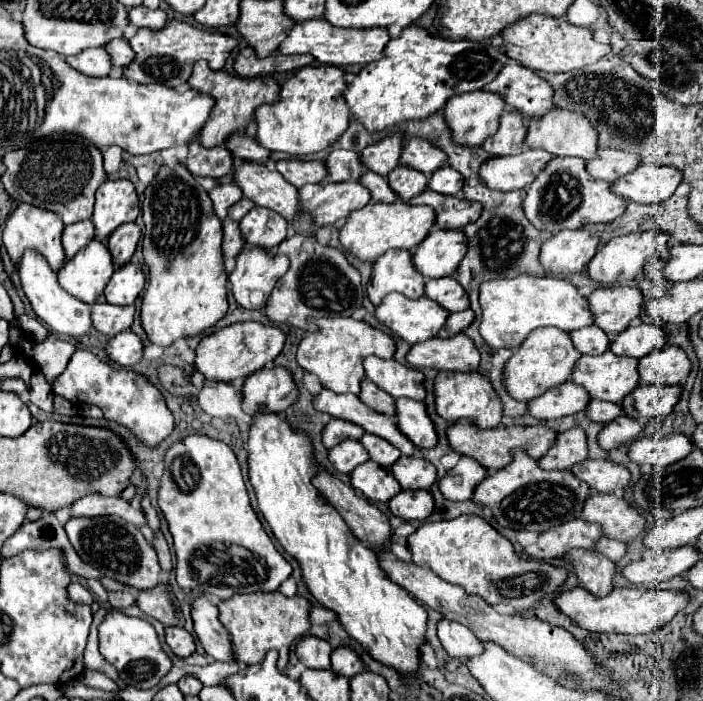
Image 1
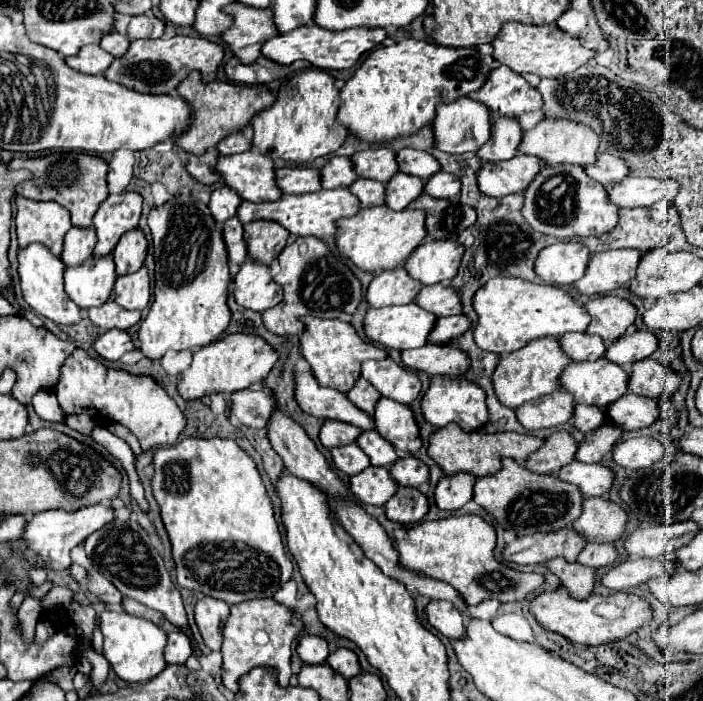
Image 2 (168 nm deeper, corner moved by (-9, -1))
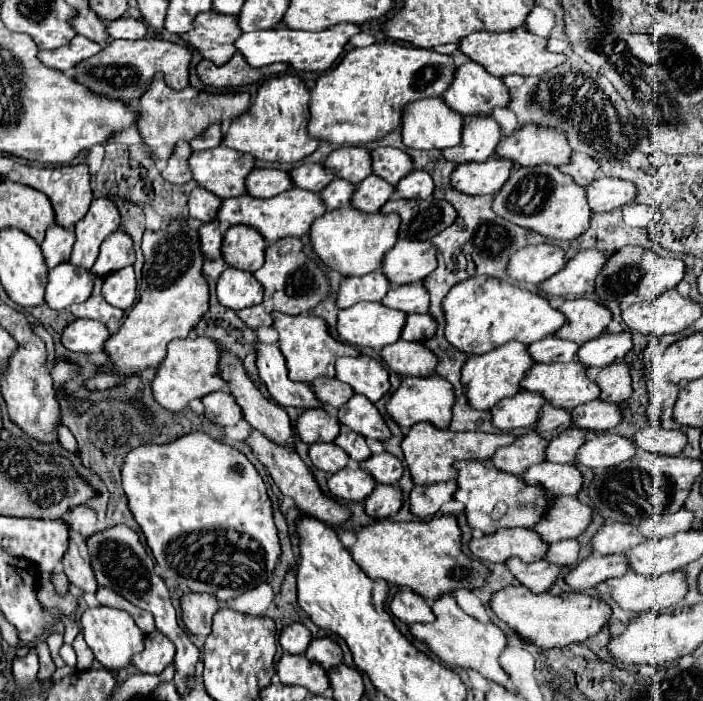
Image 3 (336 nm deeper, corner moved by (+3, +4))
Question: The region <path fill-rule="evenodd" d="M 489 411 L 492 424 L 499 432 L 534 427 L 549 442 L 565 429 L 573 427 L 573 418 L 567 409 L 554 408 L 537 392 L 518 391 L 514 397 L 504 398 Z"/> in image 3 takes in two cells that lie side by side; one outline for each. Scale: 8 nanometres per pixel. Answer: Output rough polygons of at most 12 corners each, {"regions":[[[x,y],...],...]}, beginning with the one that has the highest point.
{"regions":[[[518,391],[491,411],[499,432],[534,427],[547,401]],[[546,403],[534,429],[550,442],[573,427],[567,409]]]}

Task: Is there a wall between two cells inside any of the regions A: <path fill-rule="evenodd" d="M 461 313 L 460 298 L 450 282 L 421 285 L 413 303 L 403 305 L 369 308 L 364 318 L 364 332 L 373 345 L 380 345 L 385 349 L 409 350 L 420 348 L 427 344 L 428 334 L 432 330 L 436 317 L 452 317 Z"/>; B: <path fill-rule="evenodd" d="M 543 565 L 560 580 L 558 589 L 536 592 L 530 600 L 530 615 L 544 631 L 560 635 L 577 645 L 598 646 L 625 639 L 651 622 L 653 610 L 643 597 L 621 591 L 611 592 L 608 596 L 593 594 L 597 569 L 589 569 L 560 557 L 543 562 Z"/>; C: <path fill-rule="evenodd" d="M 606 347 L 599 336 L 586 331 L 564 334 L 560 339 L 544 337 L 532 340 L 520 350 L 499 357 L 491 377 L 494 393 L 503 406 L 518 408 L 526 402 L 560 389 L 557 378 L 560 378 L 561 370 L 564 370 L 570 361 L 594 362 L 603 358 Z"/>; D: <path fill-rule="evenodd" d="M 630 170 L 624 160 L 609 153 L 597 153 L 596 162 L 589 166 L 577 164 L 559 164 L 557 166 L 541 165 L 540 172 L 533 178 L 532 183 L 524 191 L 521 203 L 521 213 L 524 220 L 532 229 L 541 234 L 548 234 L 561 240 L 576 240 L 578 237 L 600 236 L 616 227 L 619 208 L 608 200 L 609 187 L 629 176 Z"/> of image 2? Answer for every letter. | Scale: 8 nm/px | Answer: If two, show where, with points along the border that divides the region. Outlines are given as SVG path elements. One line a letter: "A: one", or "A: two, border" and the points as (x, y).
A: two, border (412, 303), (424, 309), (436, 316)
B: two, border (560, 587), (571, 597), (578, 599), (583, 599), (590, 593), (592, 594)
C: two, border (558, 339), (559, 347), (571, 360)
D: two, border (584, 167), (585, 172), (607, 190)

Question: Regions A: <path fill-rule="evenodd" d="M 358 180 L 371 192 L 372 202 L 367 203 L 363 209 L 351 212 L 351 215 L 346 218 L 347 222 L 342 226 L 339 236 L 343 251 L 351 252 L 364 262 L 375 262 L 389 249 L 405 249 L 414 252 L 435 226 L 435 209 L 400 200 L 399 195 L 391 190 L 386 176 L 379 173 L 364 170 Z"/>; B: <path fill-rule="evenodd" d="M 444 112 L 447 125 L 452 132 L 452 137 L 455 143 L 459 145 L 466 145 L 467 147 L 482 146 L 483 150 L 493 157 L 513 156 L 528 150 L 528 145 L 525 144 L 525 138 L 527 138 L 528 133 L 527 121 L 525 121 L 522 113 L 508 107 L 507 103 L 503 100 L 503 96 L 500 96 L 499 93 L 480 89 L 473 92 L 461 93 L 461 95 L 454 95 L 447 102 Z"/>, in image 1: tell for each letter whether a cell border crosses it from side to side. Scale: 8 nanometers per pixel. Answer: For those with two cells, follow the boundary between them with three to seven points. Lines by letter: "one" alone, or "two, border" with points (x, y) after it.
A: two, border (399, 200), (393, 202), (372, 202)
B: two, border (508, 107), (499, 116), (496, 130), (482, 145)

